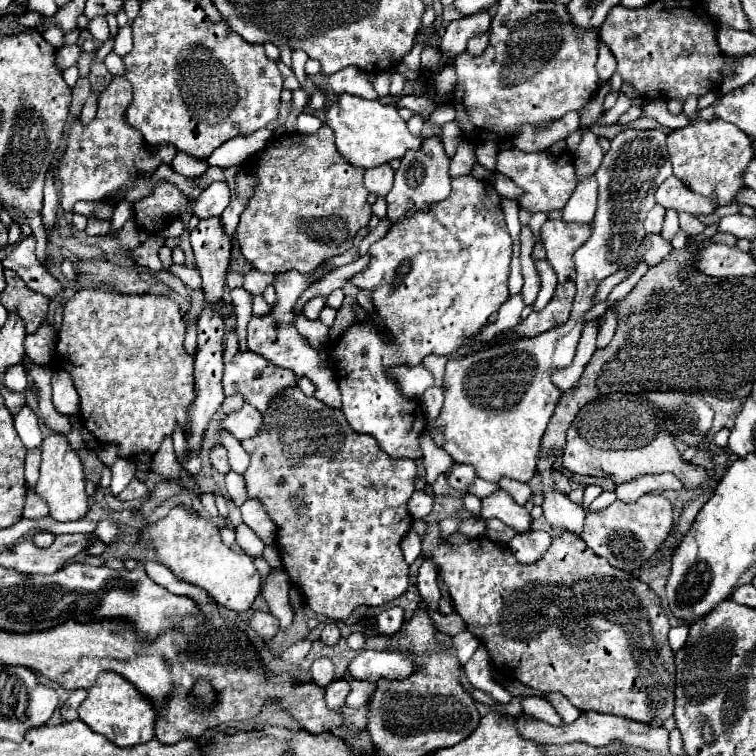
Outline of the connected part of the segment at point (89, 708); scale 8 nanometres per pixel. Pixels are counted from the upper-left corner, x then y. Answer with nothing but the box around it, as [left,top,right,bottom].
[80,672,154,746]

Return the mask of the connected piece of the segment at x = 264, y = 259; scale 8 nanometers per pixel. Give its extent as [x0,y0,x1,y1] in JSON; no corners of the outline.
[236,126,370,274]

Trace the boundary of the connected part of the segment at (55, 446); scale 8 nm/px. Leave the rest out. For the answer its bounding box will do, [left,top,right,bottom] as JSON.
[36,434,88,522]

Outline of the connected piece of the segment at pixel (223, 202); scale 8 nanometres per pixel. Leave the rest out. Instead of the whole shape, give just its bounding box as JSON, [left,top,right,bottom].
[190,182,230,220]

